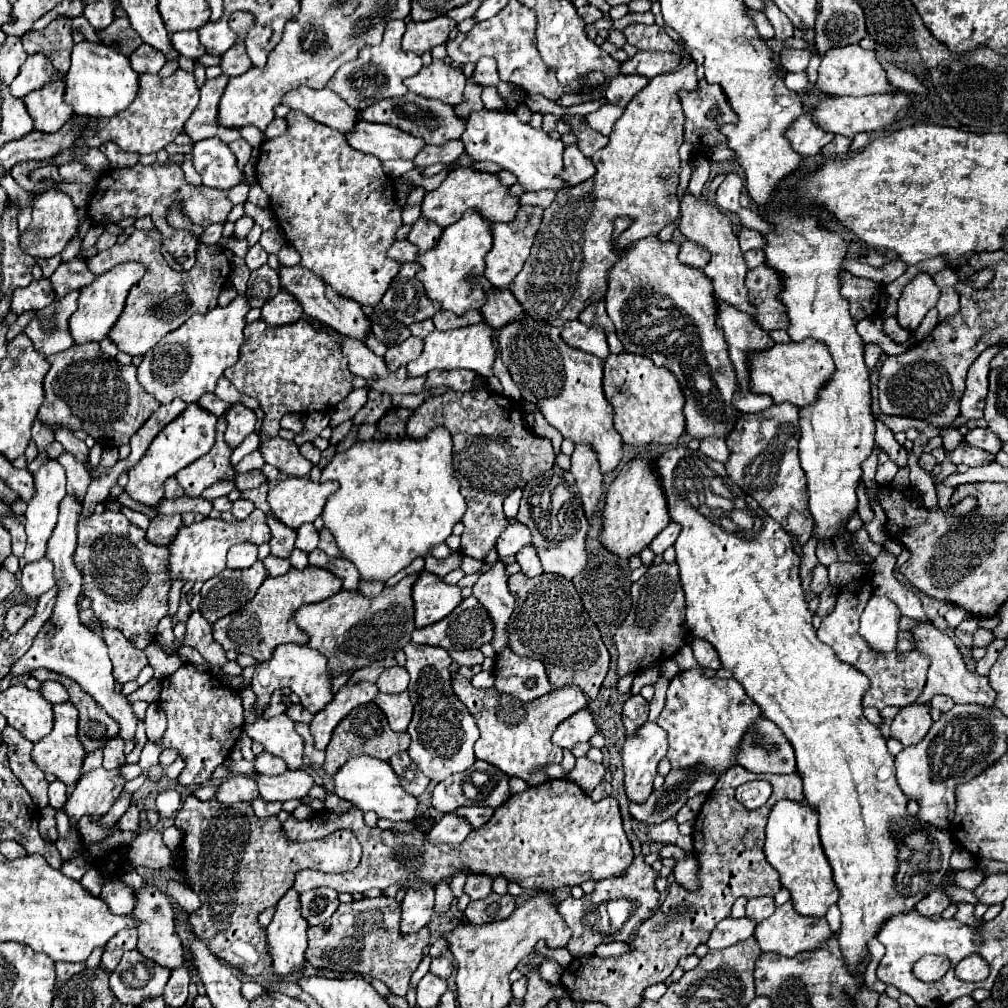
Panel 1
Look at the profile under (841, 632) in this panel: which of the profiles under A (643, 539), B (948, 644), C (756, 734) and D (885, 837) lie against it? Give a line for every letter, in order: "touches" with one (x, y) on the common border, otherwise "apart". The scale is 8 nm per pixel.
A: apart
B: touches (926, 671)
C: apart
D: touches (845, 663)

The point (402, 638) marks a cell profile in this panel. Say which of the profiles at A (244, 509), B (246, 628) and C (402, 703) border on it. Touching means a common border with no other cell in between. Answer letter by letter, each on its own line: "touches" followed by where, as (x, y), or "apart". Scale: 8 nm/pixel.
A: apart
B: touches (311, 603)
C: apart

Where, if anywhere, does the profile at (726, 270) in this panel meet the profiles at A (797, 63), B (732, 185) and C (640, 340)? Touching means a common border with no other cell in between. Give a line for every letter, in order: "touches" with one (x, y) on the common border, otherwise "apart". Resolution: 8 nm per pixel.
A: apart
B: touches (722, 210)
C: touches (710, 282)

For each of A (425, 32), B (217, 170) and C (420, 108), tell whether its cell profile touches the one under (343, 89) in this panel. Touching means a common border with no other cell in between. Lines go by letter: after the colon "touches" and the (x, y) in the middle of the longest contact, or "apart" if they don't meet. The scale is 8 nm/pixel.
A: touches (404, 48)
B: apart
C: touches (382, 99)

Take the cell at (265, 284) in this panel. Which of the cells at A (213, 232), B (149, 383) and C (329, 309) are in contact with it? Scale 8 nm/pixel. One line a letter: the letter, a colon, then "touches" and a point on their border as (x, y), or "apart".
A: apart
B: touches (247, 301)
C: touches (279, 281)

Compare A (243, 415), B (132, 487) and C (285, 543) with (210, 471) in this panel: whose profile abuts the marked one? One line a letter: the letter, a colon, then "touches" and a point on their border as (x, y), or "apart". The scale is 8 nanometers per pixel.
A: touches (224, 433)
B: touches (205, 452)
C: apart

